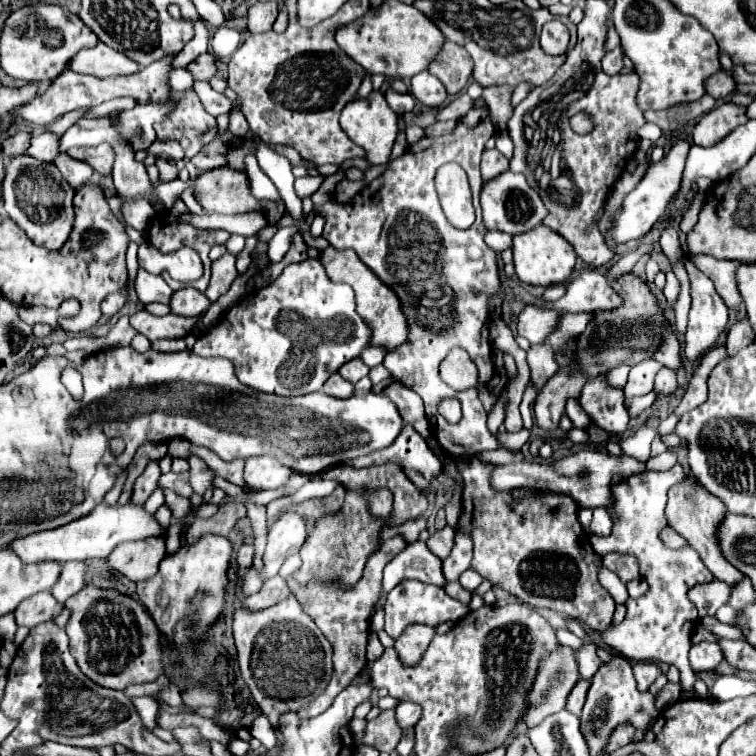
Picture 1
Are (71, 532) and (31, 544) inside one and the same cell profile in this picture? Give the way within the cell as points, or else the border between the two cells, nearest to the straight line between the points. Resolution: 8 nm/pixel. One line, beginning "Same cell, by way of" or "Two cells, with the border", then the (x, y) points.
Same cell, by way of (50, 544)

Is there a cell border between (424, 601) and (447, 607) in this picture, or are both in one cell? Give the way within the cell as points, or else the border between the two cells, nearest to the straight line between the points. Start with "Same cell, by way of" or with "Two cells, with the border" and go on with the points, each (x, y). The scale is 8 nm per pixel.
Same cell, by way of (435, 605)

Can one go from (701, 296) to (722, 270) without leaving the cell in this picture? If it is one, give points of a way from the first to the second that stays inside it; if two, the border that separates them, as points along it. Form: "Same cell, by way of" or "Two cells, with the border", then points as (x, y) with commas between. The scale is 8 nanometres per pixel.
Two cells, with the border (687, 256), (706, 277), (712, 280), (718, 295), (722, 297), (729, 310)

